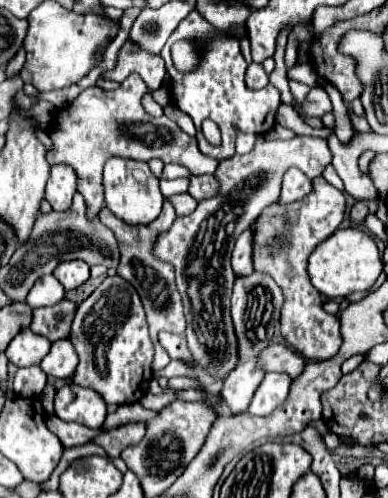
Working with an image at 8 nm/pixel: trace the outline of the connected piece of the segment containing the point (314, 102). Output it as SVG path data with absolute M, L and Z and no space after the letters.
M320 86L312 88L310 94L308 94L308 98L306 98L304 110L306 110L306 114L316 116L316 118L320 118L324 112L332 112L332 102L330 102L326 90L320 88Z

